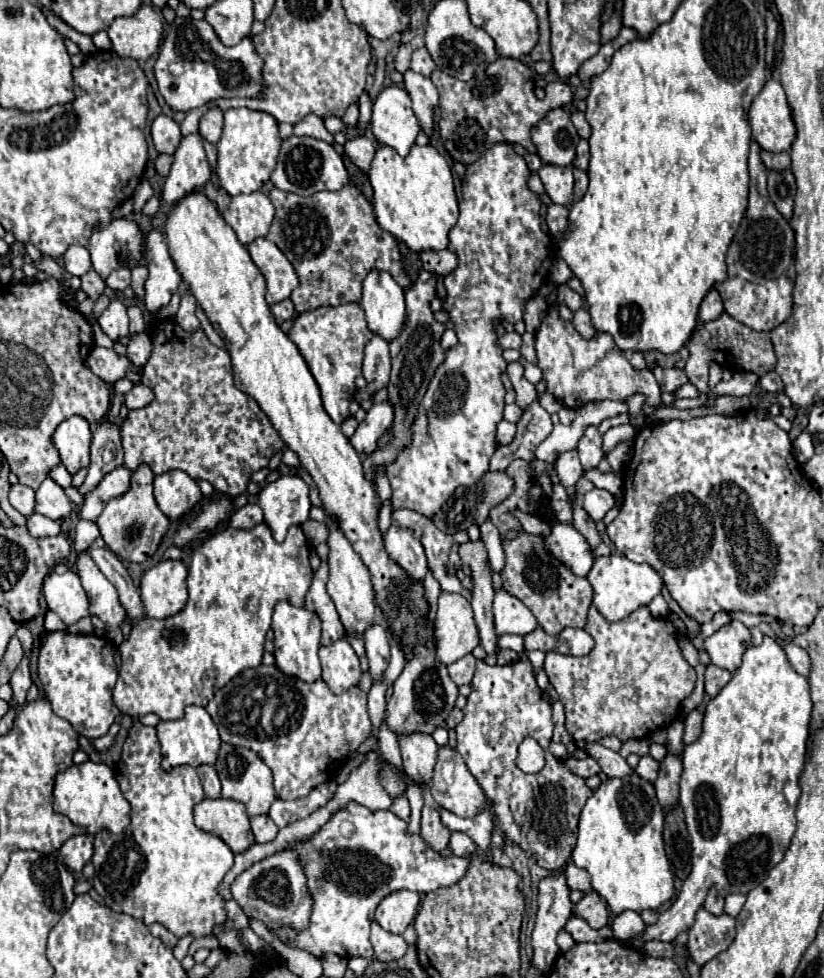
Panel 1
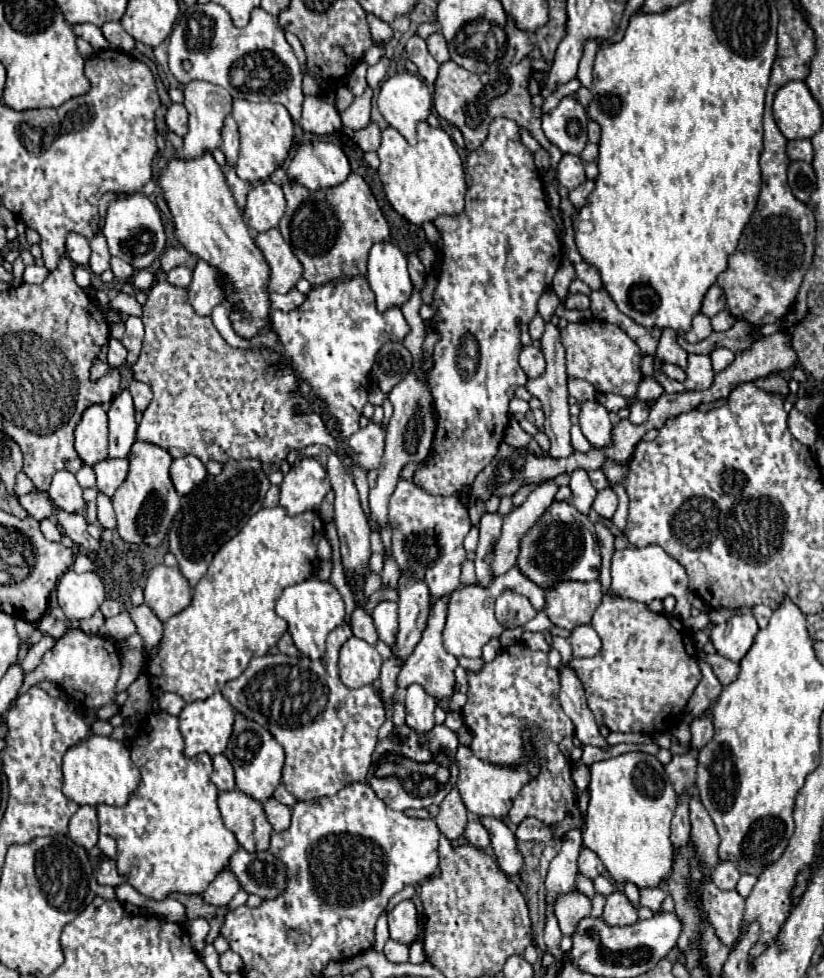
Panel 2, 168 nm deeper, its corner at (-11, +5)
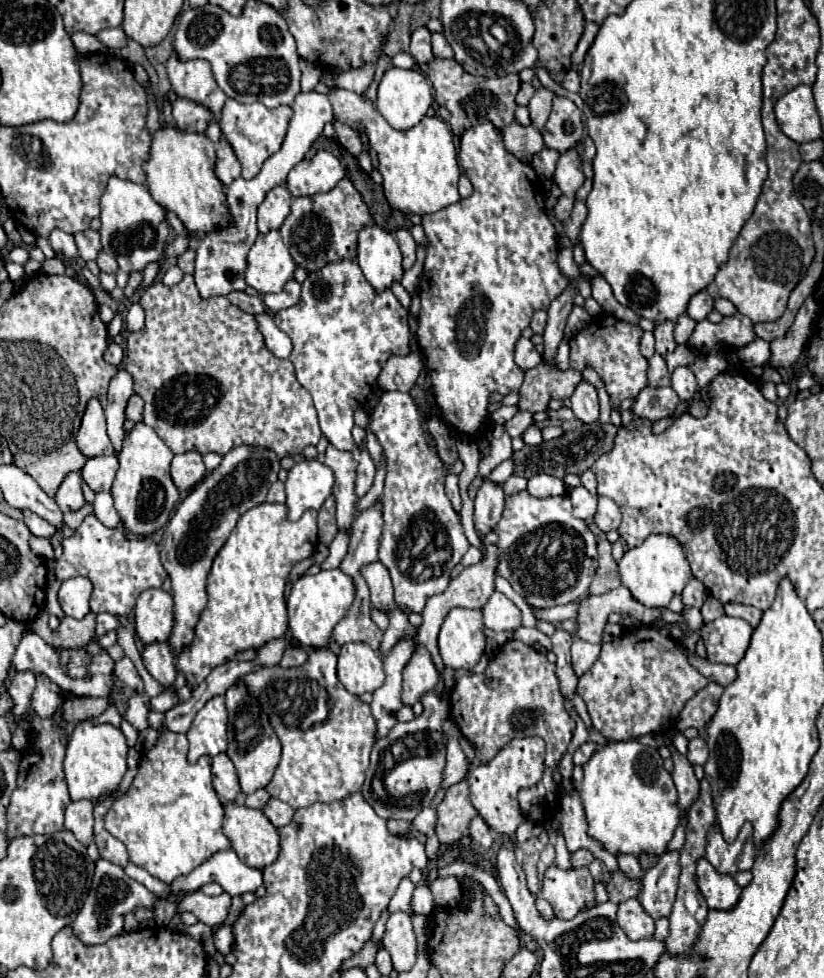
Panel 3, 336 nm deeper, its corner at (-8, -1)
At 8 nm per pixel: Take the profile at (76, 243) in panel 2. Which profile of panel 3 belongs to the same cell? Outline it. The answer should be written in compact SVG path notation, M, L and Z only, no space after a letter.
M55 229L55 231L51 231L51 235L49 235L49 243L51 243L51 247L53 247L53 251L55 251L57 255L63 255L63 257L67 257L67 259L75 259L75 257L77 257L77 247L75 247L73 235Z

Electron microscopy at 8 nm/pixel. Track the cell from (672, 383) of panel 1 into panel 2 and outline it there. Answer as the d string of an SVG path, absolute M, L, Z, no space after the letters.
M672 329L662 331L662 337L658 341L658 359L662 359L664 363L672 363L672 365L686 369L688 353L676 343L676 333Z

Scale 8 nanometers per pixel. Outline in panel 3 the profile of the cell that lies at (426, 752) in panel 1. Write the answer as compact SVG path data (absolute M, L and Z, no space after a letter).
M413 639L413 653L403 667L403 705L413 705L423 693L433 691L441 673L437 671L429 651Z

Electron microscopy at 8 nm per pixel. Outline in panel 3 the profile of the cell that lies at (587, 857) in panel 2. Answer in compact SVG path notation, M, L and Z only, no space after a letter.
M579 849L579 851L573 851L571 853L571 865L573 867L585 867L593 861L593 853L587 851L587 849Z

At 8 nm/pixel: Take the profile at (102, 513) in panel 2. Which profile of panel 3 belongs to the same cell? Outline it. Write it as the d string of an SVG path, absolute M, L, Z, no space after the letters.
M97 493L95 503L93 503L93 509L95 509L97 519L99 519L105 527L117 527L117 525L121 525L121 519L119 519L119 513L115 511L111 493Z

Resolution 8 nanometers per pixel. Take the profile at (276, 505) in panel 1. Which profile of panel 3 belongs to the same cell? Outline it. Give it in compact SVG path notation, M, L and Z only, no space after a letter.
M301 459L285 481L289 519L297 521L307 509L319 509L333 489L333 471L317 459Z

